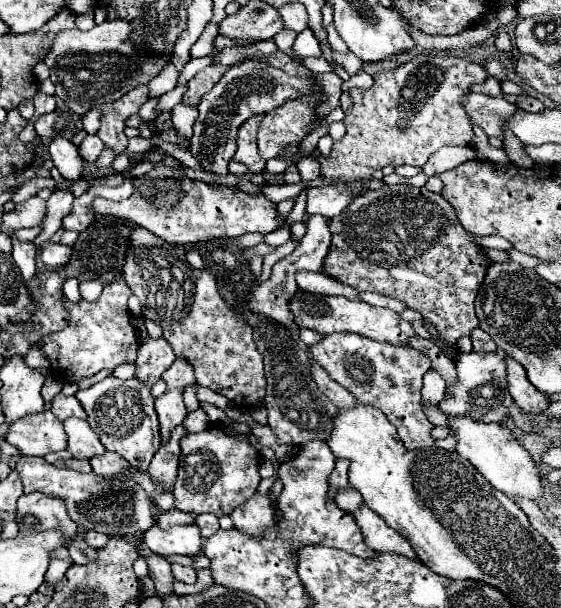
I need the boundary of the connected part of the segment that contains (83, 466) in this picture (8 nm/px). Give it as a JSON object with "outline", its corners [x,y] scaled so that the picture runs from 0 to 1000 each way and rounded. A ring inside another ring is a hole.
{"outline":[[[103,755],[96,762],[100,768],[114,768],[114,771],[132,771],[132,775],[143,775],[143,778],[160,778],[160,762],[157,758],[146,758],[146,755]]]}

